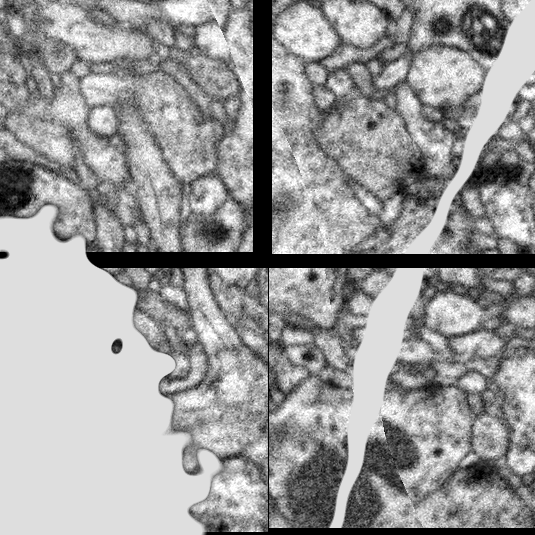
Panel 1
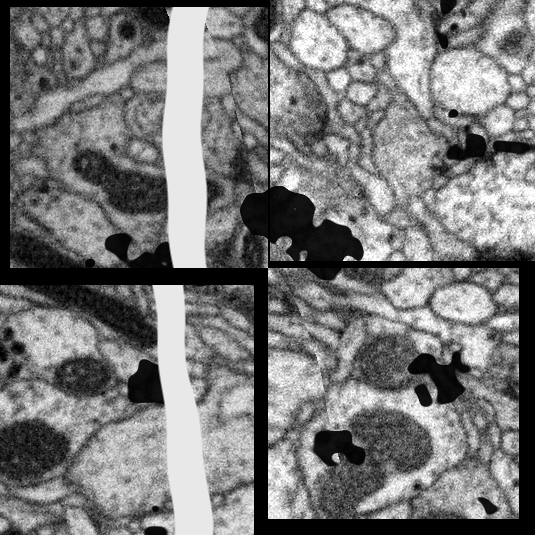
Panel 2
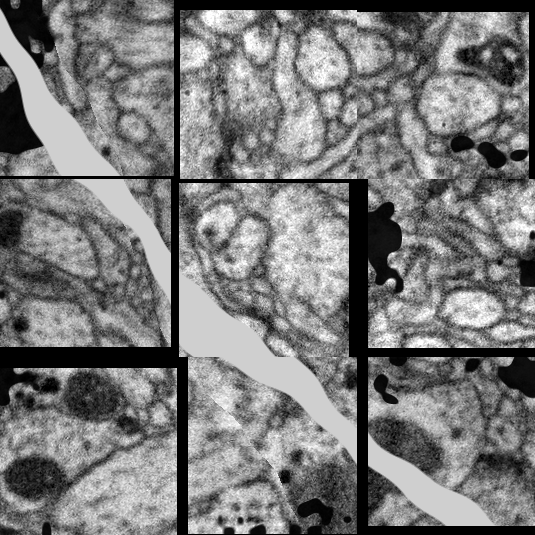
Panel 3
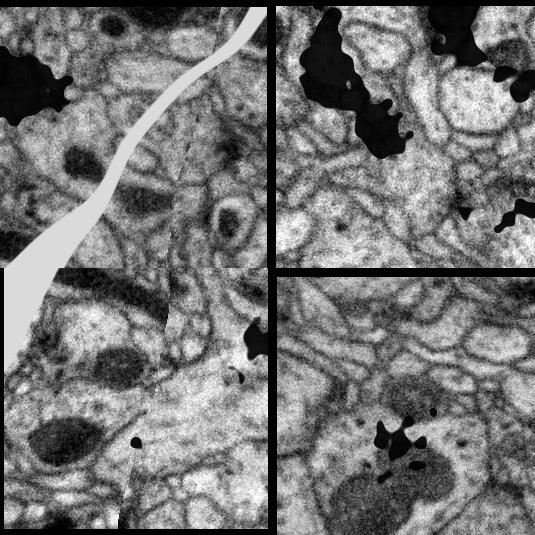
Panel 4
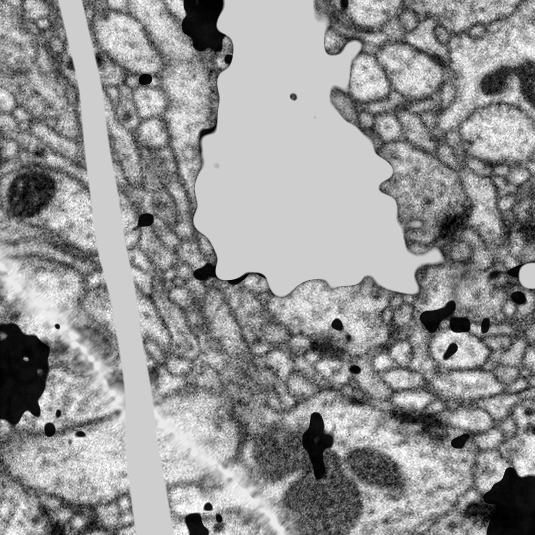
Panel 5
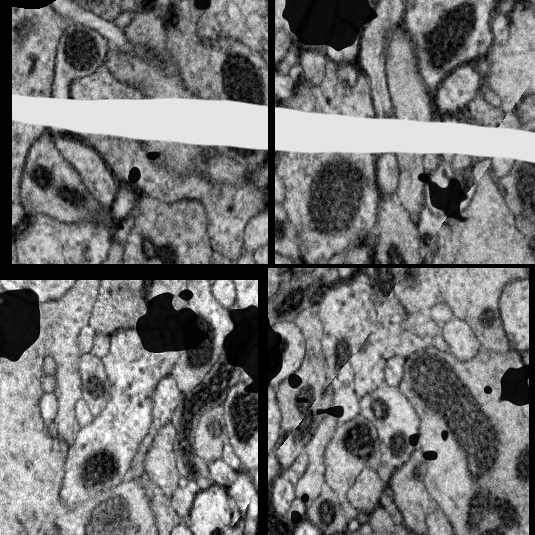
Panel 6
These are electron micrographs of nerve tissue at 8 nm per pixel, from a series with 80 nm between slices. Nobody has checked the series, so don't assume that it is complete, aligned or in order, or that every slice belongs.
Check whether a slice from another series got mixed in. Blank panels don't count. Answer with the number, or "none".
6

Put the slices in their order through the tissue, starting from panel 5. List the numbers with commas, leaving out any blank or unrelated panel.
5, 1, 3, 4, 2

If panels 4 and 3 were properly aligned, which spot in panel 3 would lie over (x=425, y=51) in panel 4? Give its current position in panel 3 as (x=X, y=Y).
(x=406, y=52)

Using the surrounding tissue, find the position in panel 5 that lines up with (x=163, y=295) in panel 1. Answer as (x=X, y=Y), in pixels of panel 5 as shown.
(x=177, y=292)

